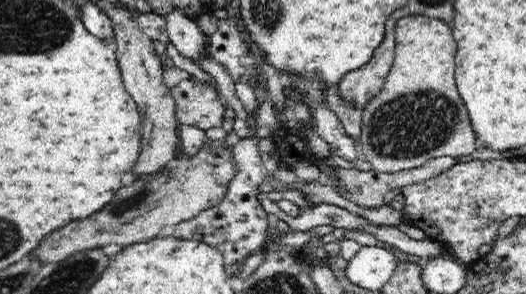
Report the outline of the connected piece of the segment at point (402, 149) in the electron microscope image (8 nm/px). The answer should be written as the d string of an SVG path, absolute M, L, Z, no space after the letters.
M402 16L396 27L396 49L393 64L384 83L384 91L378 93L363 109L362 133L359 140L360 154L372 165L372 170L392 174L422 167L428 159L450 156L470 155L479 144L477 135L471 125L468 110L456 91L452 73L454 73L454 51L456 41L453 28L442 20L426 16Z

